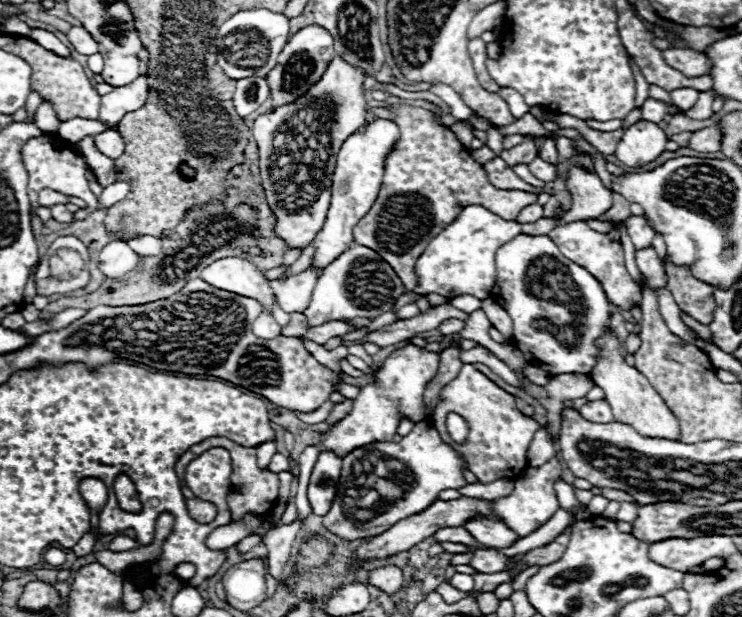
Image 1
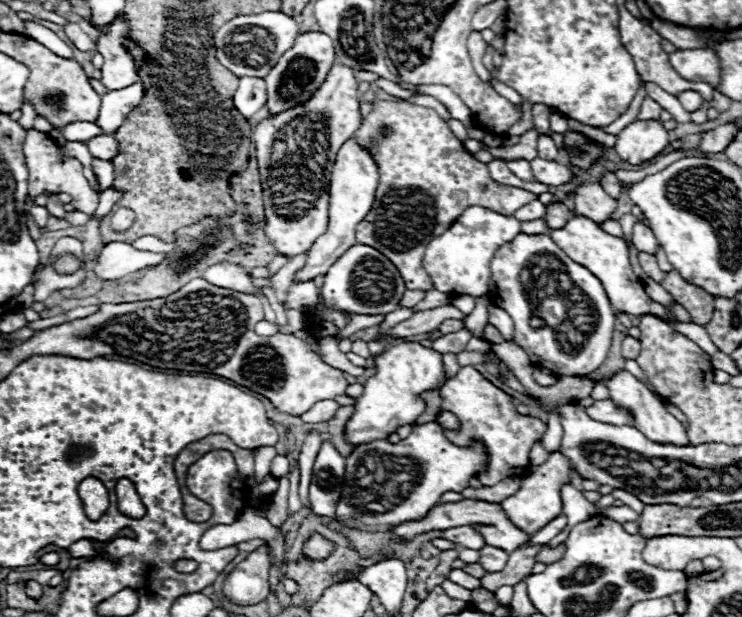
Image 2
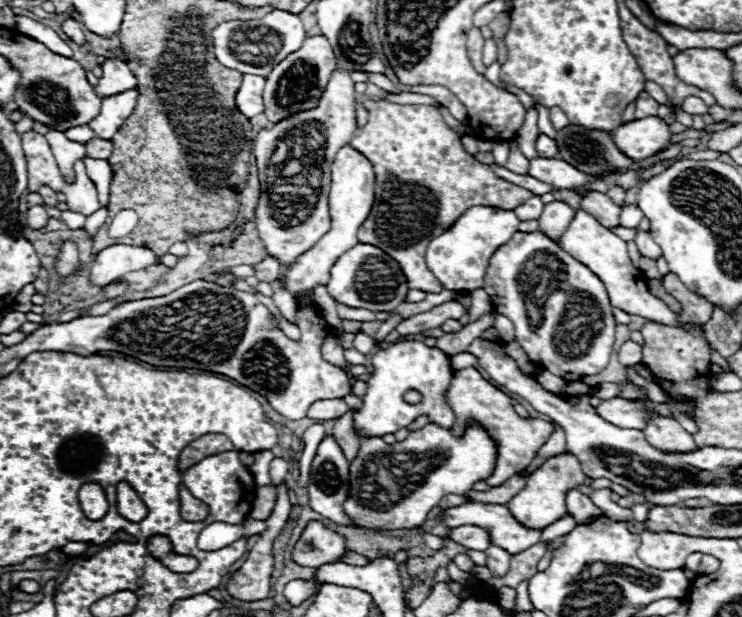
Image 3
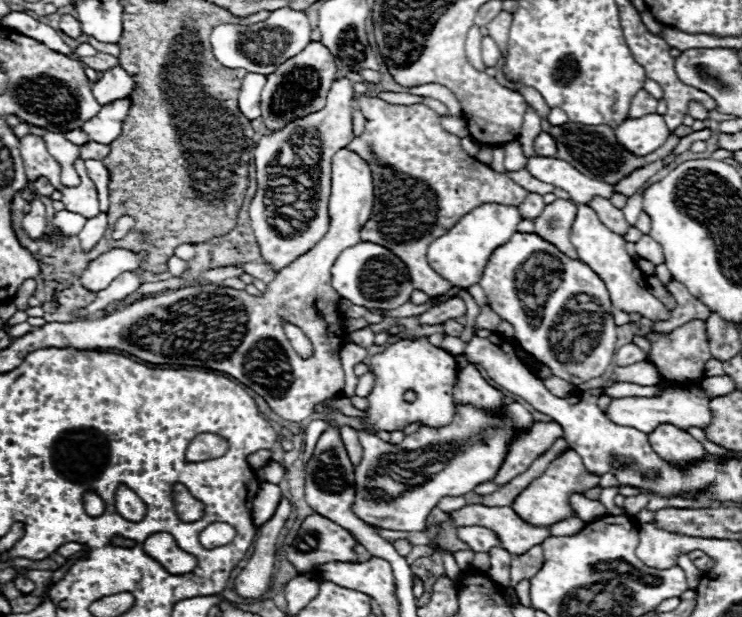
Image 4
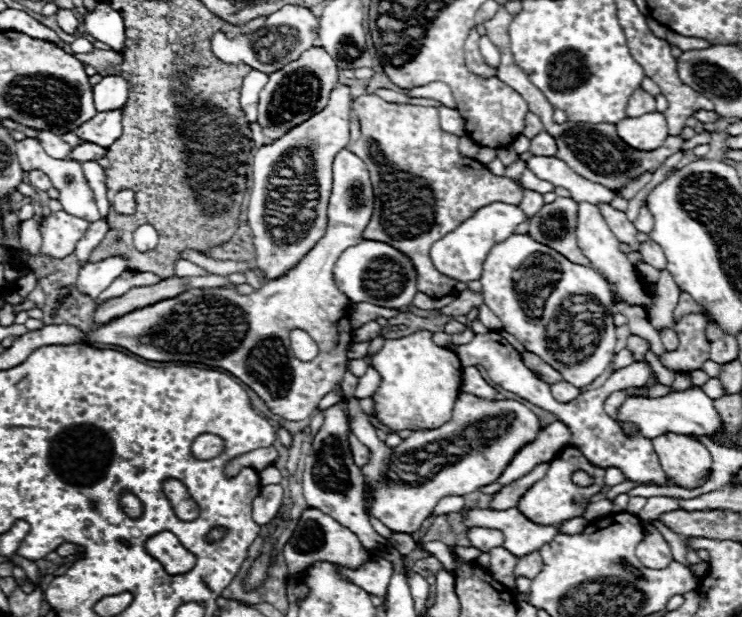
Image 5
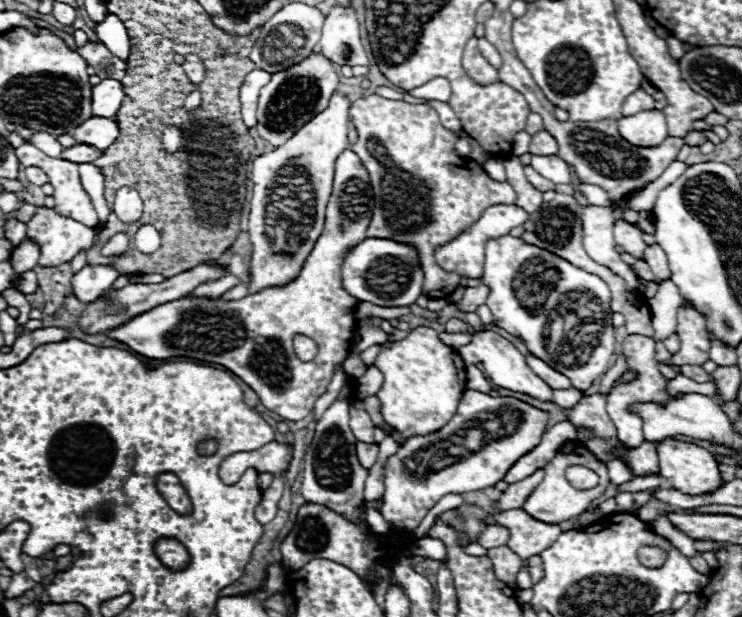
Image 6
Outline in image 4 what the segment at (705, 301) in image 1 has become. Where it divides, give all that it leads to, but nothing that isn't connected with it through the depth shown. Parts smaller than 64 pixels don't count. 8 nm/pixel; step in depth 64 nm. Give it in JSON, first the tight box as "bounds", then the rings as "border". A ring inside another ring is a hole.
{"bounds":[654,280,712,332],"border":[[[676,280],[668,282],[668,292],[676,298],[676,308],[672,310],[672,318],[668,322],[662,324],[654,324],[656,330],[660,332],[670,332],[690,320],[708,320],[708,316],[712,314],[710,308],[706,308],[706,304],[702,304],[700,300],[696,300],[694,296],[690,296],[690,292],[686,292],[686,288],[682,284],[678,284]]]}

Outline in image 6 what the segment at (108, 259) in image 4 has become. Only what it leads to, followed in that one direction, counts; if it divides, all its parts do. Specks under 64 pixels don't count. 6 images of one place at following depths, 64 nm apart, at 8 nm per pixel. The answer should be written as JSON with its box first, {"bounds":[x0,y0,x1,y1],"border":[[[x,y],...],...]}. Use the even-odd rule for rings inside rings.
{"bounds":[72,266,120,302],"border":[[[84,266],[74,274],[72,290],[82,302],[92,302],[102,296],[118,276],[120,272],[114,266]]]}

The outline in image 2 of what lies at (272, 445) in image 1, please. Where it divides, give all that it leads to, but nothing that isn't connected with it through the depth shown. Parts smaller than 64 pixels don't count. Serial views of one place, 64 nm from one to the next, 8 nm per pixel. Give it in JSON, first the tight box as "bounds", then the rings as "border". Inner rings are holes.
{"bounds":[256,446,276,478],"border":[[[262,446],[256,448],[256,478],[264,478],[270,472],[270,462],[276,456],[276,448],[274,446]]]}

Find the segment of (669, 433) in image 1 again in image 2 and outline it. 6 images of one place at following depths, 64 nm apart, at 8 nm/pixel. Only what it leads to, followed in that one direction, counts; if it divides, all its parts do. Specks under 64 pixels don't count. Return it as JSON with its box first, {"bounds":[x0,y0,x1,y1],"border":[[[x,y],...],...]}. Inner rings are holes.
{"bounds":[600,370,688,446],"border":[[[620,370],[616,372],[610,380],[600,380],[608,392],[610,392],[610,400],[614,400],[618,404],[618,408],[626,408],[632,416],[634,416],[634,426],[652,442],[668,442],[668,444],[678,444],[684,446],[688,444],[686,438],[686,430],[684,426],[666,410],[666,404],[660,402],[660,398],[648,390],[648,386],[644,382],[640,382],[634,374],[630,374],[628,370]]]}

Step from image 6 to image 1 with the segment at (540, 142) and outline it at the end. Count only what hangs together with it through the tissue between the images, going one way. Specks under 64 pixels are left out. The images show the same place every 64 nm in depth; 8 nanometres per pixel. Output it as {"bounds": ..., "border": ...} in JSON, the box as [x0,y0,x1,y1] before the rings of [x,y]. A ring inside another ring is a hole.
{"bounds":[538,138,558,164],"border":[[[548,138],[548,140],[544,140],[544,142],[542,142],[542,146],[540,146],[540,150],[538,150],[538,156],[540,156],[542,160],[550,162],[550,164],[556,164],[556,162],[558,162],[556,144],[554,144],[554,140],[552,140],[552,138]]]}

